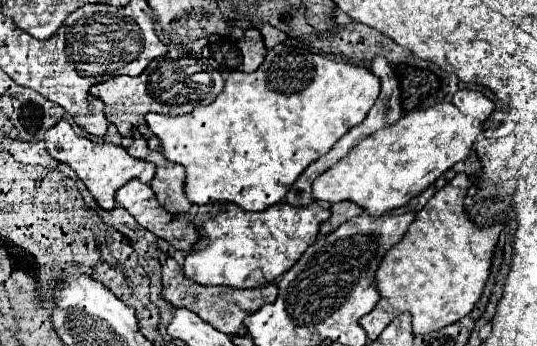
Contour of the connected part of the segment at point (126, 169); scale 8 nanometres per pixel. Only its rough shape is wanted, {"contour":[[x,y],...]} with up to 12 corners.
{"contour":[[60,120],[46,132],[48,154],[68,164],[102,210],[152,162],[122,146],[96,144]]}

